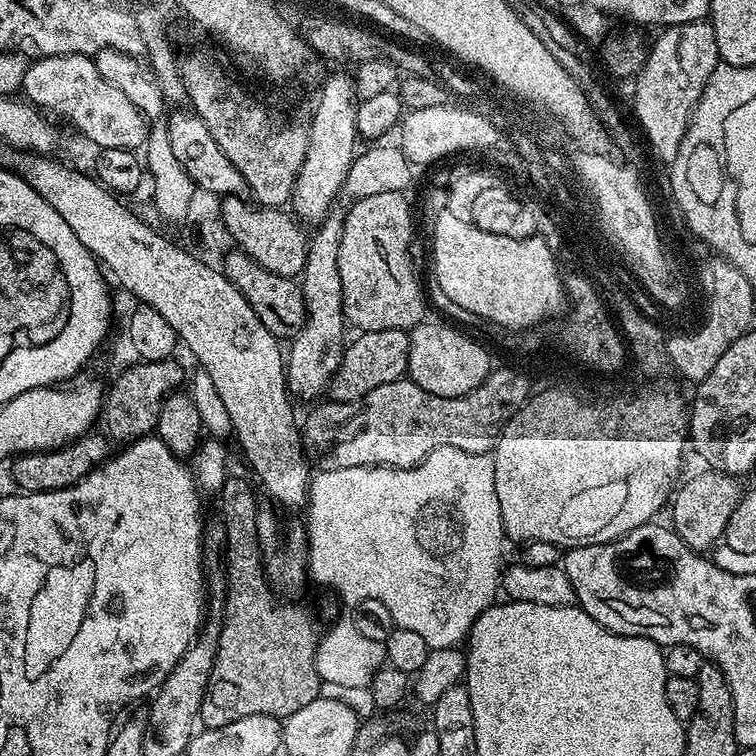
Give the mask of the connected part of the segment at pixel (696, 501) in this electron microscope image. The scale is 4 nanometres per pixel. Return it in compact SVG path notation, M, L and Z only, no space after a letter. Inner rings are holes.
M715 470L703 471L688 481L685 479L675 489L670 500L672 531L678 534L678 538L682 538L682 542L686 542L686 546L701 554L715 549L723 541L726 522L730 522L730 514L734 514L734 506L738 506L742 495L741 481L737 477Z

